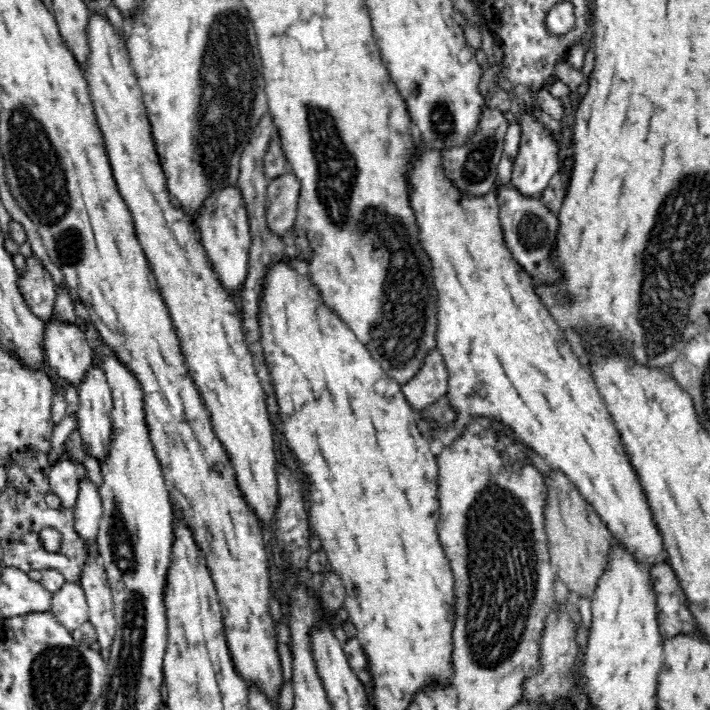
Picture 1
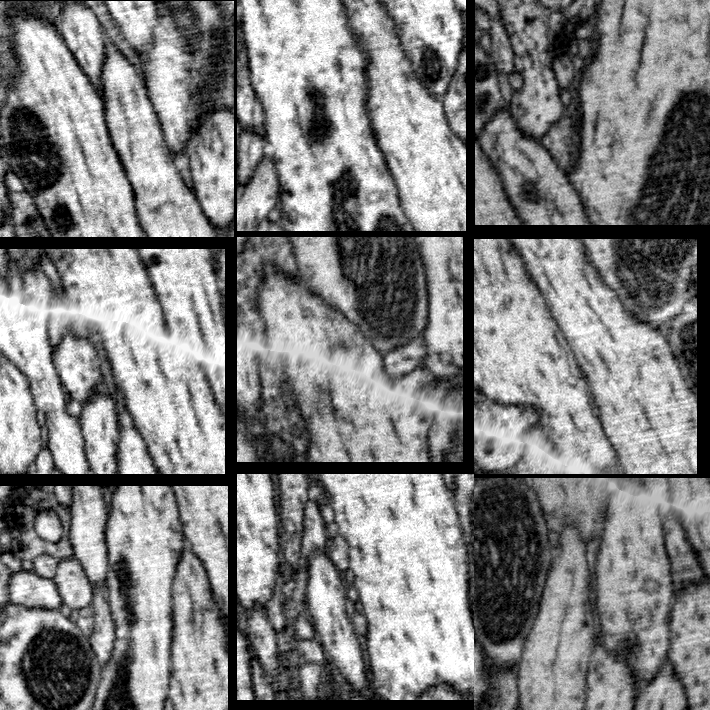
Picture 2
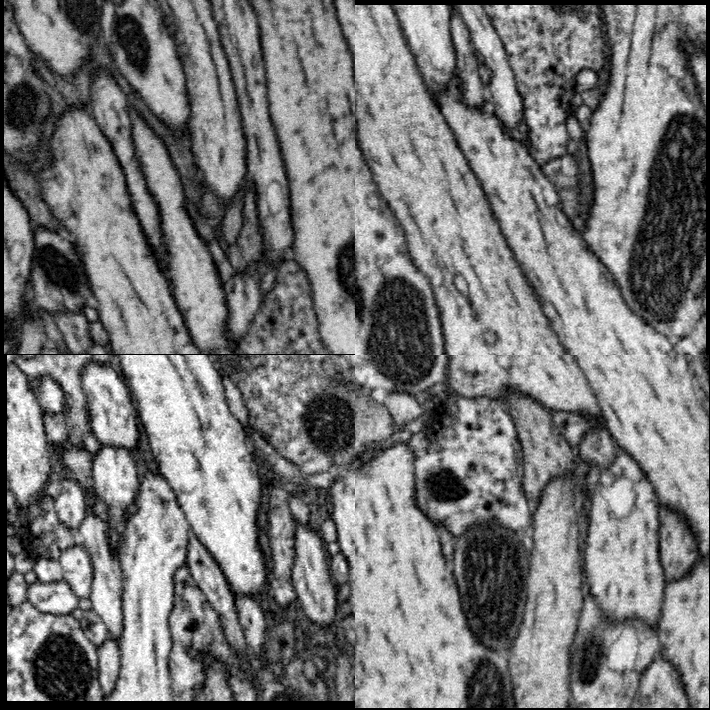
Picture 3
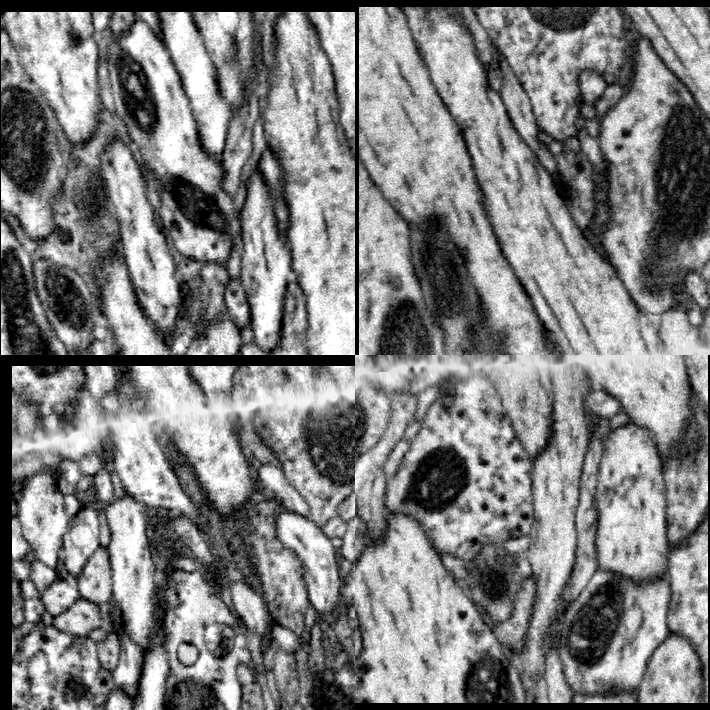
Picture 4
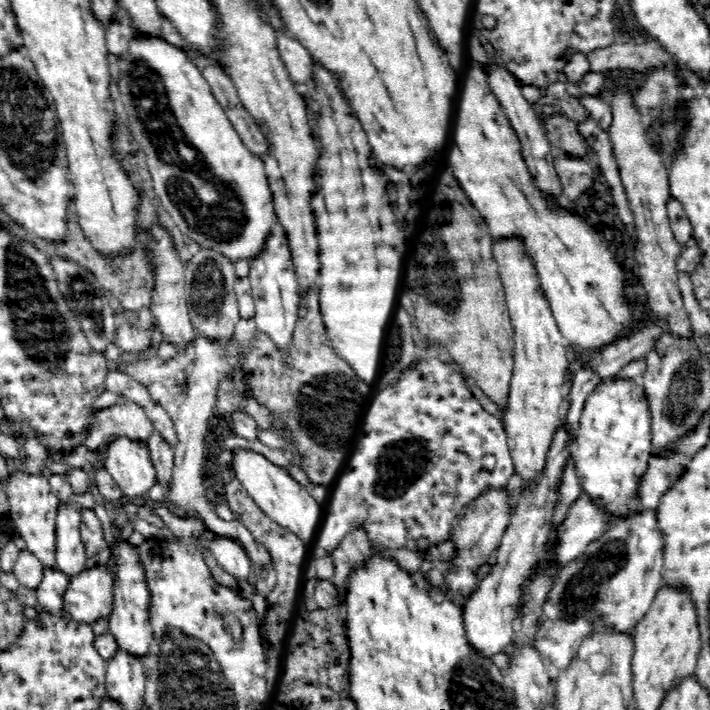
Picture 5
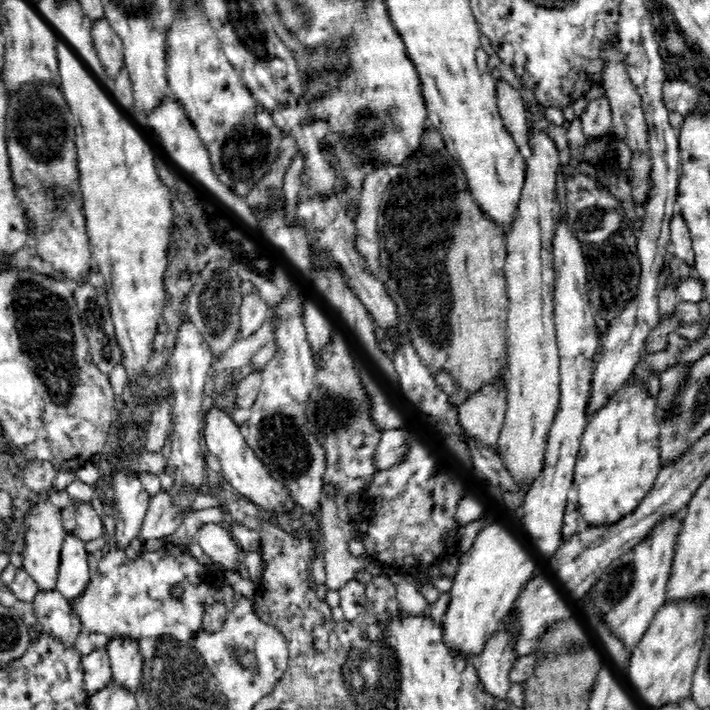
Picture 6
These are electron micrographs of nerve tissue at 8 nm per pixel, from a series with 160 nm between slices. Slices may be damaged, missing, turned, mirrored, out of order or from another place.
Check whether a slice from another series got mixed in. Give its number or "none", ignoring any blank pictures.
none

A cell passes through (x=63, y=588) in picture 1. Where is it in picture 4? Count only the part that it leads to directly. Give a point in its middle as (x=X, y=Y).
(x=95, y=583)

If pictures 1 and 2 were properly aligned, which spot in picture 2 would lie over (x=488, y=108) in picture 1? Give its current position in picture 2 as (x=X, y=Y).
(x=487, y=69)

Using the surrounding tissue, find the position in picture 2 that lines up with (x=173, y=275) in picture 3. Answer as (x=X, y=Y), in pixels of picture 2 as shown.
(x=154, y=261)

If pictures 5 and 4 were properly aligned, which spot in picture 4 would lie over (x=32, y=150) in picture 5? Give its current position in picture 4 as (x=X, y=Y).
(x=32, y=176)

